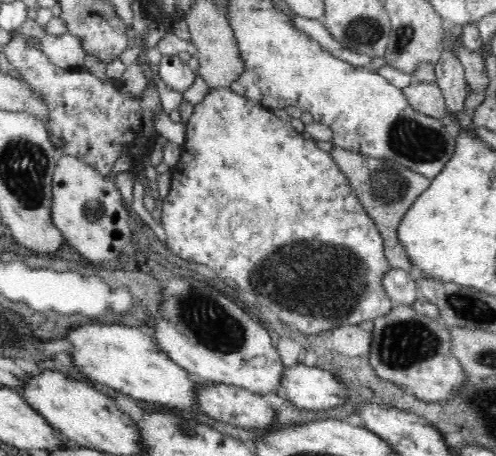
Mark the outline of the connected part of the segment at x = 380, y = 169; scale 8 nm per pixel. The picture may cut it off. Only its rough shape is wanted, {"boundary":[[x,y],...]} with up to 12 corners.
{"boundary":[[336,146],[334,162],[392,268],[408,269],[396,227],[429,179]]}

